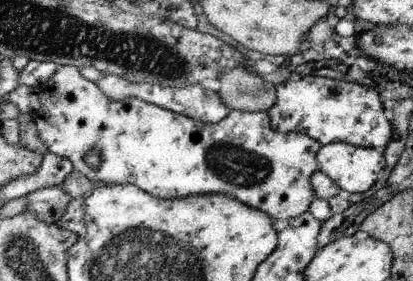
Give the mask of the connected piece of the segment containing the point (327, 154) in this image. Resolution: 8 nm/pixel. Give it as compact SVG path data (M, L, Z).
M333 142L318 152L318 170L348 194L367 191L385 165L377 148L364 148L345 142Z

